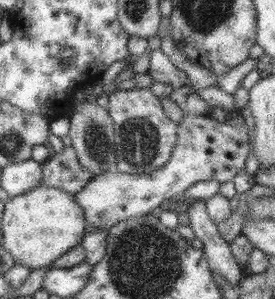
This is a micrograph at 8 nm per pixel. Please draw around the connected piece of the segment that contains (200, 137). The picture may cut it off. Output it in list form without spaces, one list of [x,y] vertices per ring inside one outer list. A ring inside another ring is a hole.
[[[184,114],[177,124],[177,142],[165,165],[153,172],[133,175],[116,169],[101,172],[74,193],[73,200],[83,210],[85,223],[109,229],[117,221],[156,212],[161,201],[171,200],[198,181],[232,181],[244,169],[250,138],[245,124],[231,126],[204,115]]]

